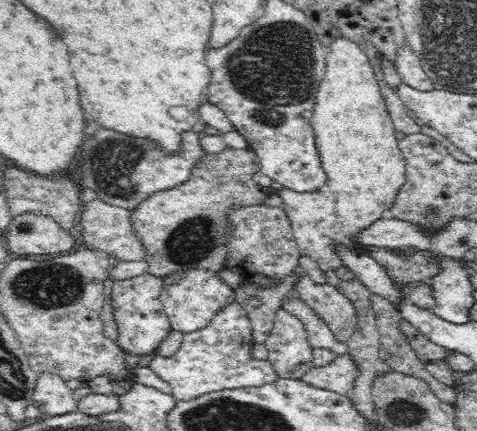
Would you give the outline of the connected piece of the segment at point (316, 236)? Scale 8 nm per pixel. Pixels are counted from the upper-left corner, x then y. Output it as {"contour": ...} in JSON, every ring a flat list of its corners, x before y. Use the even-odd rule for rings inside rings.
{"contour":[[334,37,329,41,325,57,324,74,316,89,314,109,310,119,310,124,313,127,316,138,316,147,321,159,321,166,327,175,326,181,316,191,293,191,284,187,278,191,274,191,274,193,277,193,283,199,282,208,290,220,290,227,292,228,292,234,294,234,294,240,296,240,298,252,302,256,314,259,323,273,344,267,344,262,342,262,342,258,339,255,339,248,336,247,352,248,354,252,356,252,354,247,362,247,359,243,359,233,363,229,370,227,374,221,378,221,378,219,387,215,389,206,392,205,393,198,396,197,398,187,404,182,404,156,402,156,402,152,400,151,398,139,395,136,395,127,391,115,387,110,383,95,381,94,380,84,379,78,375,75,375,69,370,65,368,56,366,56,366,53,360,48,357,42,352,41,348,37]]}

